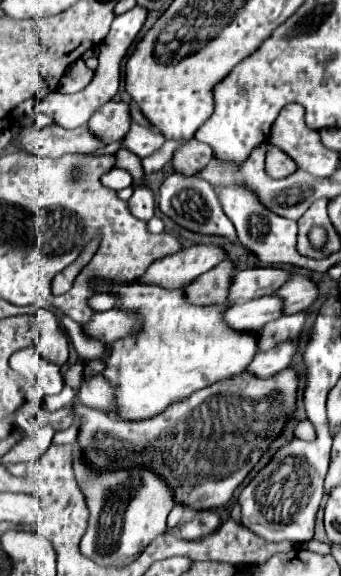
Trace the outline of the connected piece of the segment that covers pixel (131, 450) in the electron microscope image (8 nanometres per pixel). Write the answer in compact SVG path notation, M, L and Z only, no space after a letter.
M286 368L286 370L282 370L282 372L278 372L278 374L270 376L270 378L256 378L256 374L246 374L246 372L242 372L240 376L234 376L234 378L228 378L228 380L220 380L220 382L216 382L216 384L204 388L204 390L198 390L198 392L190 394L190 396L188 396L186 400L182 400L182 402L174 402L172 406L168 406L168 410L164 410L164 414L158 414L156 418L148 418L148 420L140 420L140 422L124 422L124 420L120 420L120 418L108 416L108 414L102 412L102 410L94 410L94 408L88 408L88 406L78 404L78 406L76 406L76 414L78 414L78 418L80 418L80 436L78 436L76 448L80 448L84 460L86 460L88 464L92 462L92 466L96 466L98 470L114 470L114 468L120 468L120 466L122 466L122 468L128 468L128 466L134 466L134 464L148 464L148 468L152 466L152 468L174 488L176 502L186 504L186 506L192 506L194 510L220 508L220 506L224 506L224 504L232 498L234 490L246 480L246 476L248 476L250 470L256 466L256 462L268 452L270 444L282 434L286 420L290 418L292 412L296 412L296 408L298 408L298 374L296 374L294 368Z

